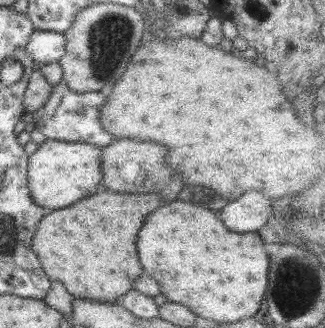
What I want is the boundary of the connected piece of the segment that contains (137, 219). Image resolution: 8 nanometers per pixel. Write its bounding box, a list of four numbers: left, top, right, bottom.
[31,189,158,304]

